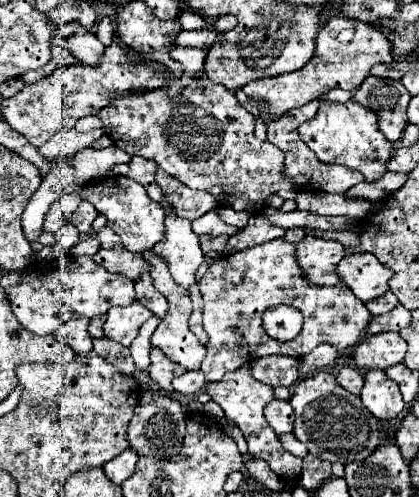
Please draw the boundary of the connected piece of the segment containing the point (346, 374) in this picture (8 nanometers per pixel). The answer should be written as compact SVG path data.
M345 367L345 369L341 369L339 375L337 375L337 383L339 383L343 389L347 389L349 393L359 395L361 389L363 389L363 373L357 371L357 369L353 369L353 367Z

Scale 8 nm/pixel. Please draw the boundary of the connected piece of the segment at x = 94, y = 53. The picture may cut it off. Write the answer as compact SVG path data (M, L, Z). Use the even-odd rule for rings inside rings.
M77 27L75 33L67 39L67 49L75 55L75 59L85 61L87 65L97 65L97 59L103 53L103 43L95 37L95 33L85 27Z

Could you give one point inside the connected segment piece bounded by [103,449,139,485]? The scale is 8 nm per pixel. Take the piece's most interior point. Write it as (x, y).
(122, 467)

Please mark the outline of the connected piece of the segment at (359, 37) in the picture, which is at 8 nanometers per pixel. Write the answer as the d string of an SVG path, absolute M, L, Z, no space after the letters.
M341 15L331 17L325 27L317 35L317 47L315 55L309 59L309 63L299 69L297 73L285 73L281 77L271 77L265 81L255 81L245 85L245 95L261 101L267 105L267 115L271 119L277 119L285 115L287 111L307 105L313 99L319 99L327 91L341 87L341 89L357 89L363 79L369 75L371 67L377 63L391 63L391 45L385 35L381 35L375 27L345 19Z

